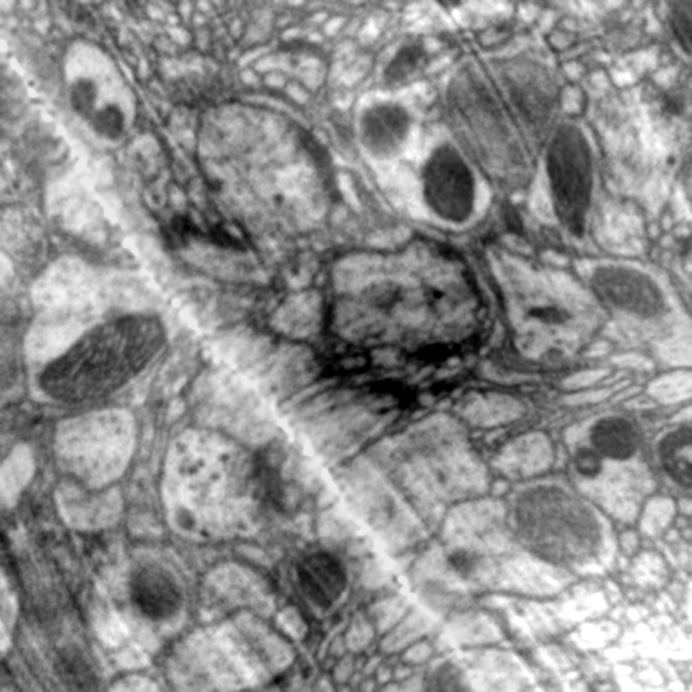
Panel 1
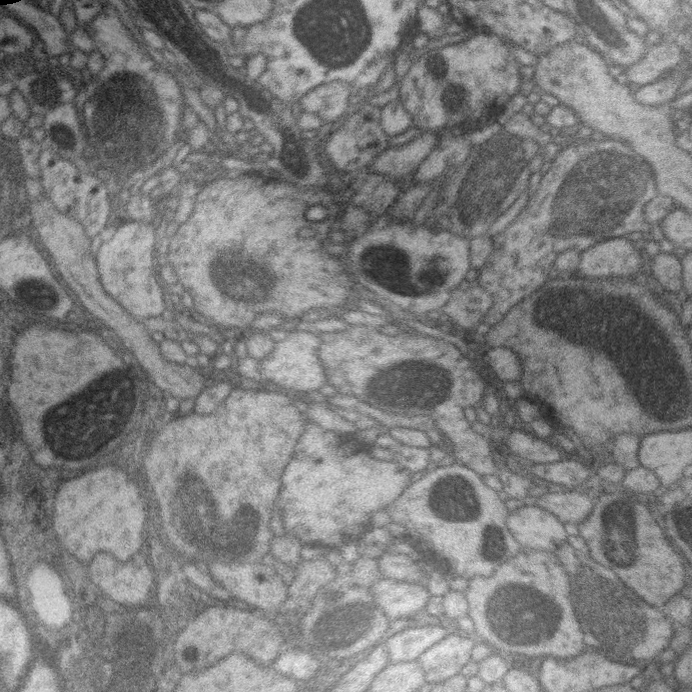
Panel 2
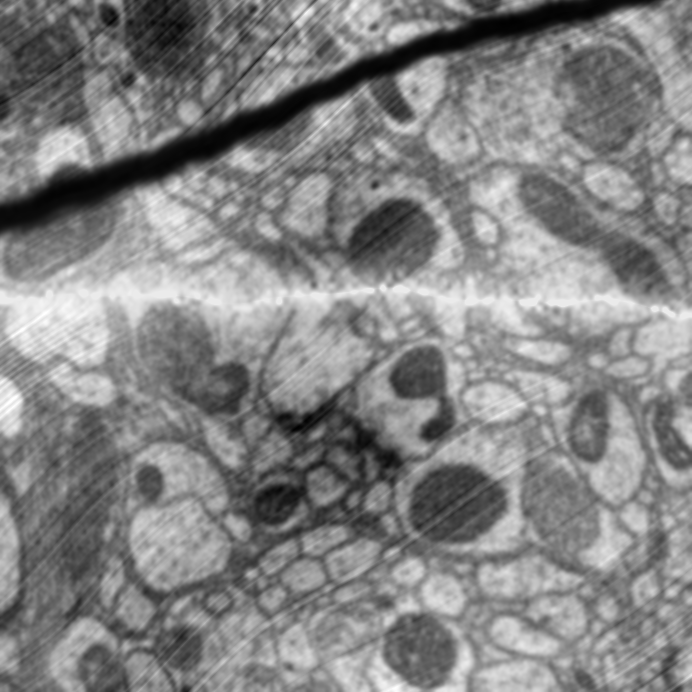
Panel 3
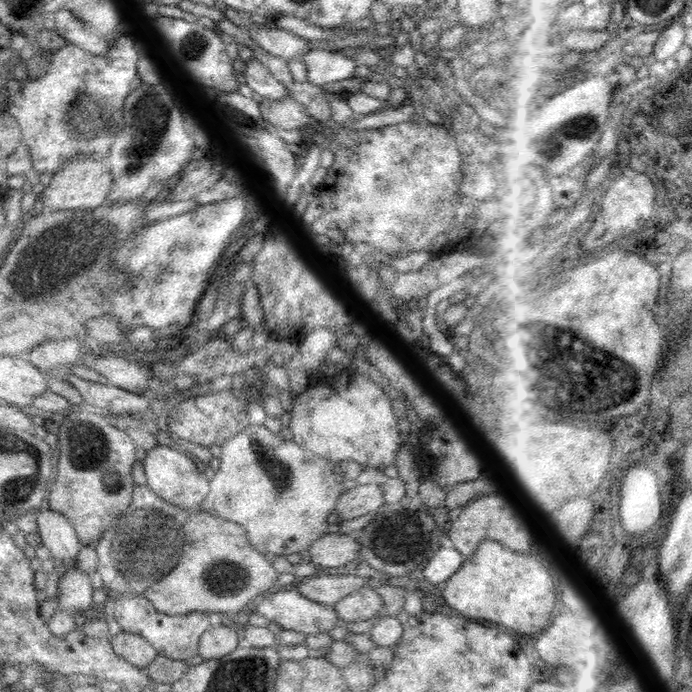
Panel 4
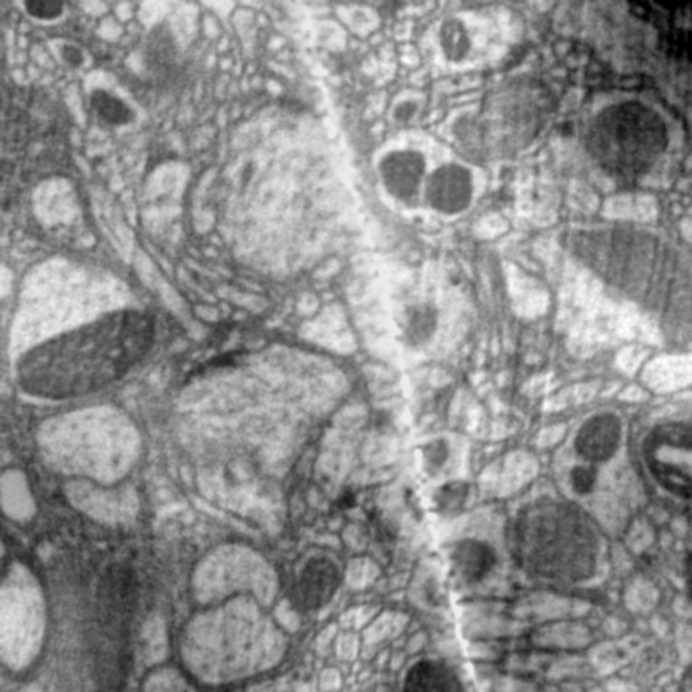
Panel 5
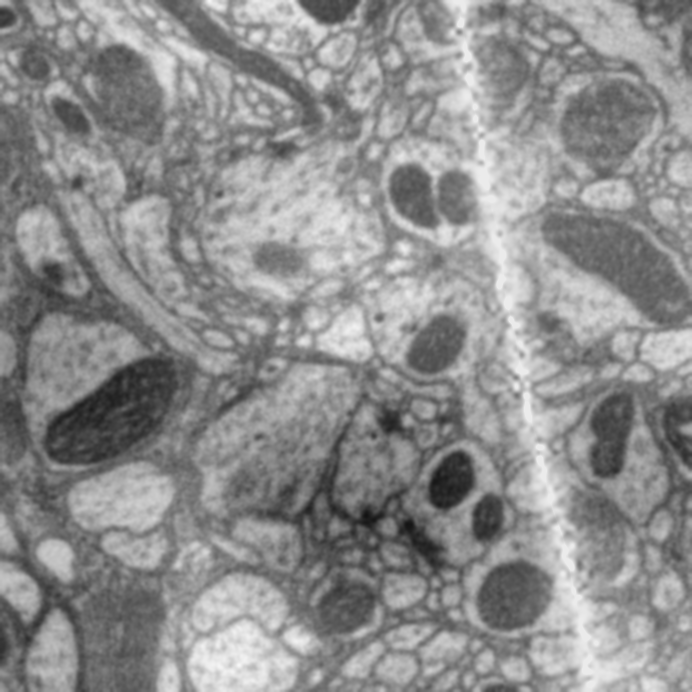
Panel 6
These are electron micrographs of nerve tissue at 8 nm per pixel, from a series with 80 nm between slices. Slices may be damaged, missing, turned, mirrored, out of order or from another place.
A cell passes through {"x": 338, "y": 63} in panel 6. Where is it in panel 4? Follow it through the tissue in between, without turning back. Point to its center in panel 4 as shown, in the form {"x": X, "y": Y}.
{"x": 279, "y": 43}

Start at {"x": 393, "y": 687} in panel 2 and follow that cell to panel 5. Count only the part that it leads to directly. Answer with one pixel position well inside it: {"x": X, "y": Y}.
{"x": 347, "y": 646}

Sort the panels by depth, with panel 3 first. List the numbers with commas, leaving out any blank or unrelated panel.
3, 2, 6, 5, 4, 1

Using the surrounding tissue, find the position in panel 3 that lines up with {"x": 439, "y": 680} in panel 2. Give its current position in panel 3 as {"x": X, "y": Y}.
{"x": 342, "y": 580}

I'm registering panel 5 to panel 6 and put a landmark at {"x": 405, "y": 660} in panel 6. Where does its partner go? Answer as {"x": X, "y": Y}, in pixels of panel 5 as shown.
{"x": 351, "y": 643}

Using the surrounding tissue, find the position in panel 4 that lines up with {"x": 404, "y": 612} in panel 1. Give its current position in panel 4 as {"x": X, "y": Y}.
{"x": 302, "y": 597}

